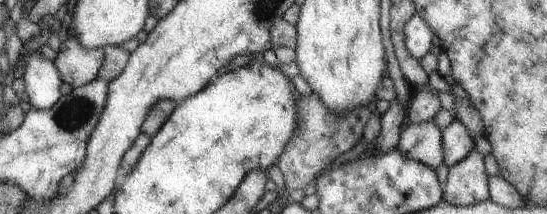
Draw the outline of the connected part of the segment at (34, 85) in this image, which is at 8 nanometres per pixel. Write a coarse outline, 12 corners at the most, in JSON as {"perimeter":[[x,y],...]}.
{"perimeter":[[40,48],[23,60],[31,108],[51,108],[63,84]]}

